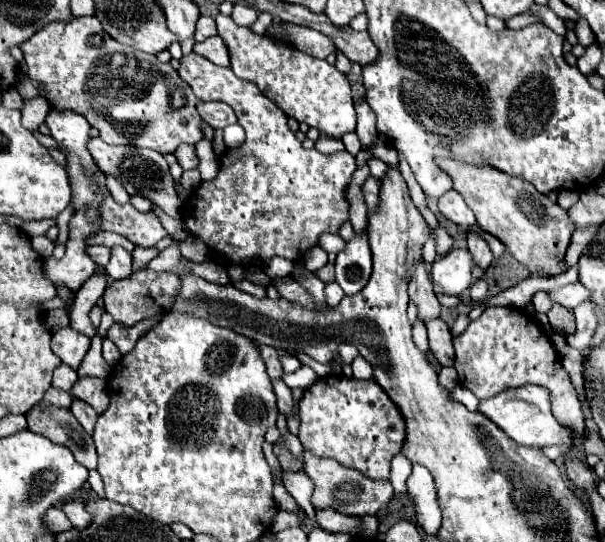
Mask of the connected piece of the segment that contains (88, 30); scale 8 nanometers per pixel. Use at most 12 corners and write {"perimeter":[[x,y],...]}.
{"perimeter":[[97,17],[19,45],[27,77],[111,145],[175,153],[199,99]]}

